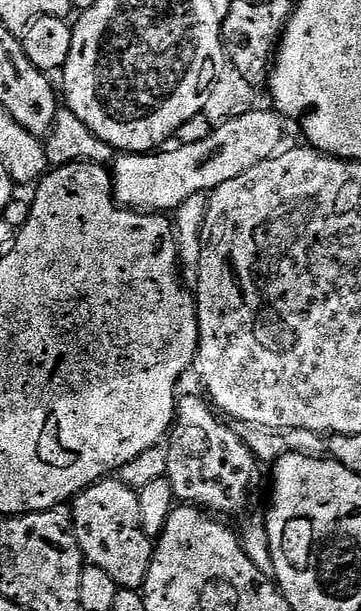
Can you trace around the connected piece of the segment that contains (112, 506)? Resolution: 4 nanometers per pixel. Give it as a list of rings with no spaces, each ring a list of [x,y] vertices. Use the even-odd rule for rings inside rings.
[[[109,476],[96,482],[95,485],[88,487],[83,493],[71,499],[70,517],[76,531],[76,539],[80,544],[80,550],[83,552],[85,559],[91,565],[102,568],[102,572],[106,572],[106,576],[110,576],[116,581],[117,587],[139,591],[148,576],[154,549],[153,539],[148,538],[143,530],[139,493],[135,489],[128,487],[126,483]]]

